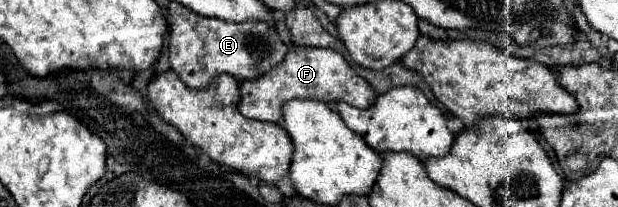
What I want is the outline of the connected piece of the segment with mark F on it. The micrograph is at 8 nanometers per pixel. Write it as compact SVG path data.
M290 47L286 59L274 67L270 73L256 81L244 81L240 85L240 113L250 119L260 119L266 123L280 123L282 105L290 99L314 99L324 103L344 101L358 109L374 103L376 93L370 89L368 81L356 75L356 71L346 63L346 59L334 49L316 47Z

